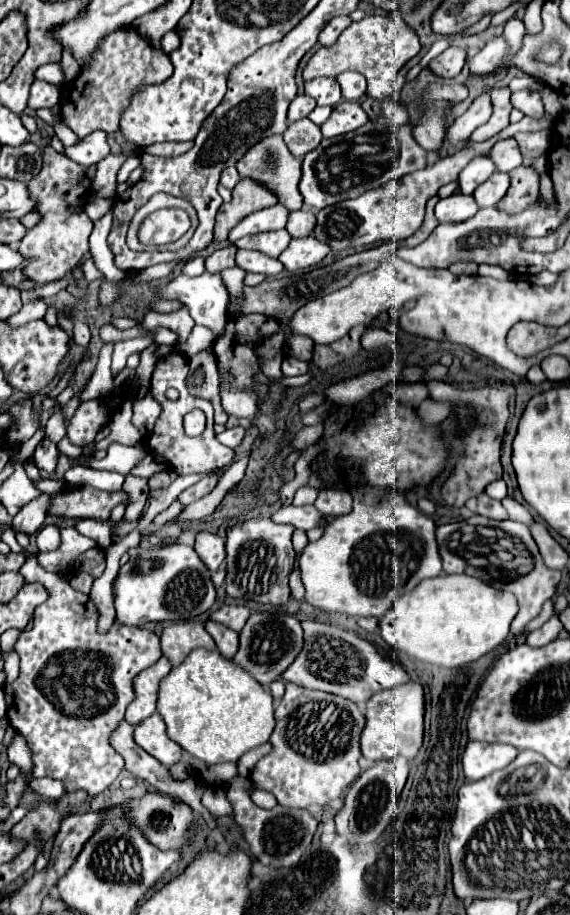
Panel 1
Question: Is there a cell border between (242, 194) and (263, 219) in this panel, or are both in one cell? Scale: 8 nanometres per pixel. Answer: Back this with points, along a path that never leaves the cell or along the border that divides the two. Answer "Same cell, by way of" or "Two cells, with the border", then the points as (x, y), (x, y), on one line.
Two cells, with the border (228, 243), (230, 232), (247, 215), (253, 214), (258, 210), (263, 210), (264, 208), (269, 208), (270, 206), (275, 206), (279, 203)

